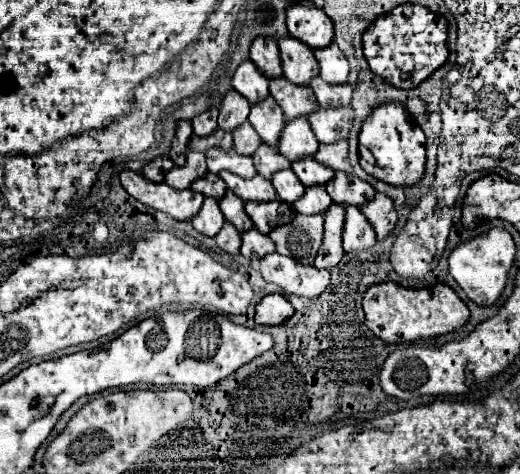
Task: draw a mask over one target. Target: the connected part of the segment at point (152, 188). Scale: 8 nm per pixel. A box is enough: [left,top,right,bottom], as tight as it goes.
[120,171,204,221]

